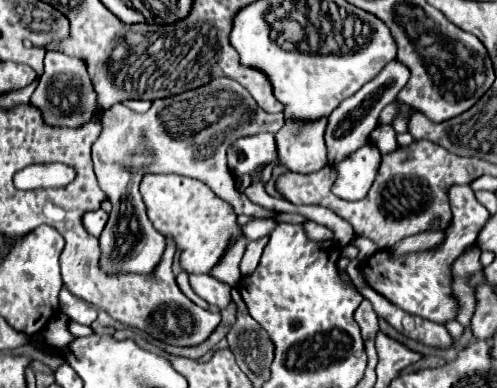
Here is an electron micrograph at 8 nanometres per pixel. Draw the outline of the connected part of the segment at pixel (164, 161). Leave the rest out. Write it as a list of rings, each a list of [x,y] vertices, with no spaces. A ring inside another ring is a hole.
[[[214,78],[202,88],[164,98],[154,100],[152,108],[144,114],[132,112],[124,104],[114,104],[108,110],[102,110],[100,114],[100,136],[92,146],[92,160],[94,160],[94,172],[100,182],[100,188],[108,194],[112,202],[112,212],[108,218],[108,224],[100,236],[100,270],[106,274],[152,274],[156,264],[160,264],[166,240],[164,236],[152,226],[152,222],[146,216],[146,208],[142,202],[142,196],[138,192],[138,184],[142,174],[146,172],[176,172],[182,176],[198,178],[206,182],[220,198],[224,200],[236,200],[236,182],[232,178],[232,172],[226,168],[226,150],[232,146],[238,138],[270,132],[276,134],[280,126],[284,124],[284,114],[268,114],[258,104],[254,106],[254,98],[234,80],[230,78]]]

